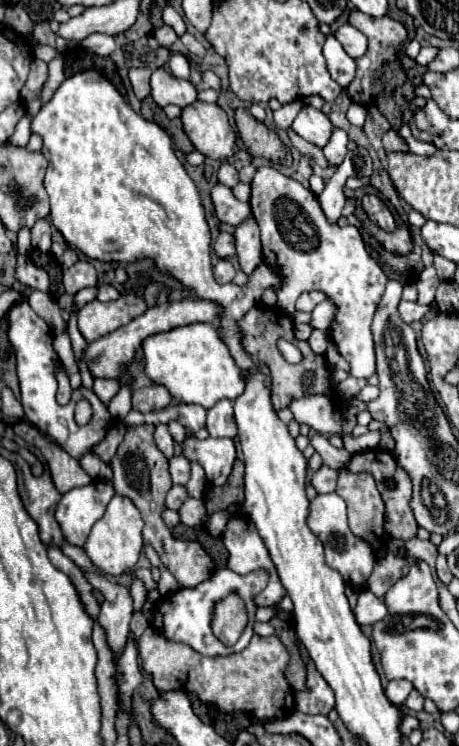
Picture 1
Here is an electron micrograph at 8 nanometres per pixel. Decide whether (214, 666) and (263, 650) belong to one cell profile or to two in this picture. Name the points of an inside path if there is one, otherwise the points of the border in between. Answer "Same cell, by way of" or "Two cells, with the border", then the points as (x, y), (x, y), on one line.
Same cell, by way of (241, 668)

